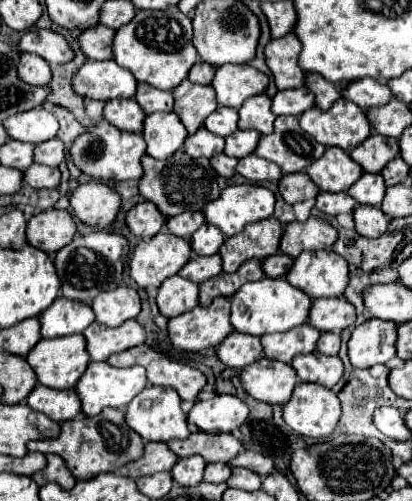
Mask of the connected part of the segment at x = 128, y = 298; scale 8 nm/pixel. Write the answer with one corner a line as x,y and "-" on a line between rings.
117,287
113,291
99,293
93,301
95,319
107,327
119,327
127,319
135,319
141,311
141,299
131,287

